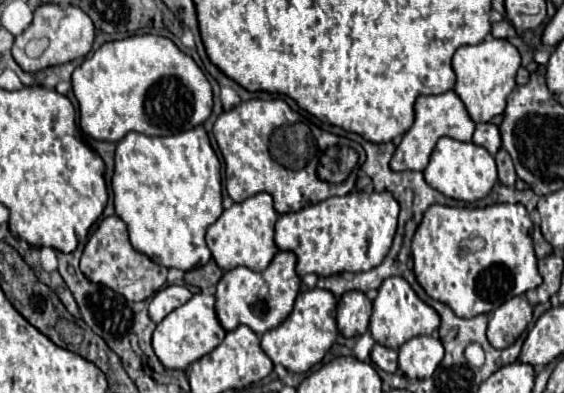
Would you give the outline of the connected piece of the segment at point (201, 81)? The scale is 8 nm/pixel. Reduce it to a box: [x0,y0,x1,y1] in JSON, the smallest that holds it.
[73,34,213,142]

